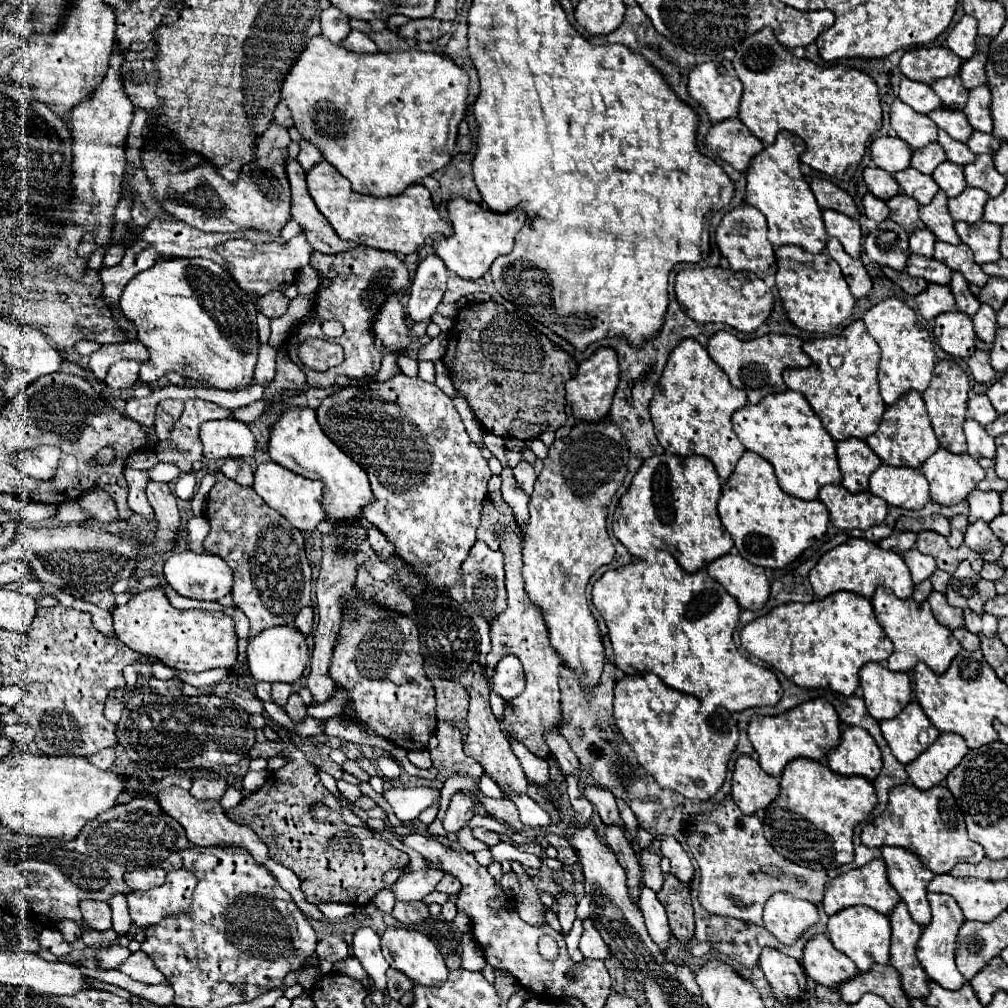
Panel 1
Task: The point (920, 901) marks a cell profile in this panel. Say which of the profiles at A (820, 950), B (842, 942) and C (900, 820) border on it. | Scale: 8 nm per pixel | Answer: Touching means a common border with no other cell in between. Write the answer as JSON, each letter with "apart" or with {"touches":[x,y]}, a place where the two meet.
{"A":"apart","B":"apart","C":{"touches":[912,852]}}

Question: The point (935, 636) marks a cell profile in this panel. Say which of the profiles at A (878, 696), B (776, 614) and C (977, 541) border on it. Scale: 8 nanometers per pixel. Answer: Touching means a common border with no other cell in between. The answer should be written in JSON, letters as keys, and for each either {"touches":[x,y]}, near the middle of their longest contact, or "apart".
{"A":{"touches":[896,670]},"B":{"touches":[882,630]},"C":"apart"}

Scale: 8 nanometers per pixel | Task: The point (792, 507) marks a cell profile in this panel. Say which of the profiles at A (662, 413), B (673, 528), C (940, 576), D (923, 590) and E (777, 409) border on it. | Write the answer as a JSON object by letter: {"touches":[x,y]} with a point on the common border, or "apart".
{"A":{"touches":[734,467]},"B":{"touches":[720,518]},"C":"apart","D":"apart","E":{"touches":[776,477]}}

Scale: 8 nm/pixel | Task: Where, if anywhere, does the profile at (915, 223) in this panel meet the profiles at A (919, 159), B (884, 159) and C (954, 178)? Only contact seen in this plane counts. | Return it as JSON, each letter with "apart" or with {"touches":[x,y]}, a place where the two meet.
{"A":"apart","B":"apart","C":"apart"}

